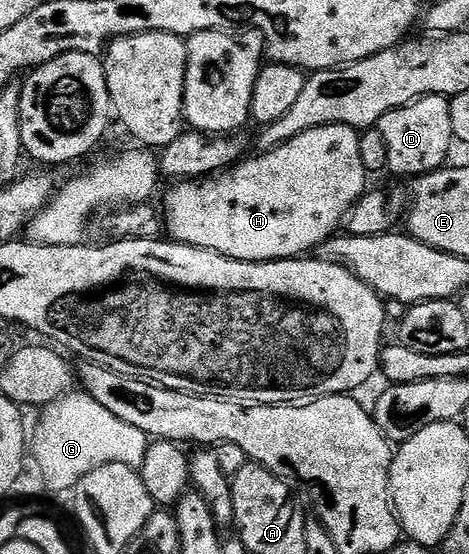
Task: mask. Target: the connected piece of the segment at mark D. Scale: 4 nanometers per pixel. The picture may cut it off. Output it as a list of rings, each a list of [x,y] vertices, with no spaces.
[[[427,95],[423,99],[413,101],[409,105],[393,109],[389,113],[385,113],[385,117],[379,119],[377,130],[381,133],[381,137],[385,137],[385,146],[389,153],[387,171],[390,174],[418,177],[427,175],[430,171],[437,171],[448,162],[447,154],[451,151],[451,143],[453,144],[451,104],[448,96]]]

